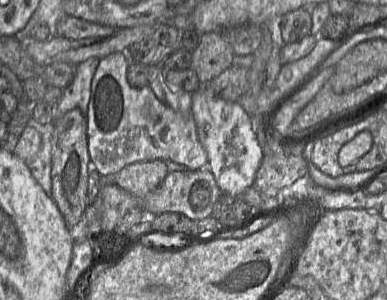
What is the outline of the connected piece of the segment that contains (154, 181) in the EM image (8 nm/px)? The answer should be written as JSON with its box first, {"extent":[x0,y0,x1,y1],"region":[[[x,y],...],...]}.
{"extent":[113,160,168,199],"region":[[[163,160],[139,161],[115,173],[113,183],[138,199],[143,199],[161,184],[168,172]]]}

